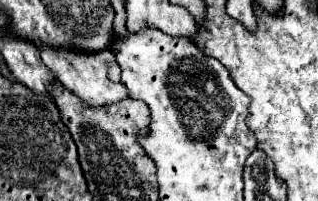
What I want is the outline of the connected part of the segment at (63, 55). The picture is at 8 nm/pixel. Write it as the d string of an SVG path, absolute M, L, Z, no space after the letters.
M41 47L41 59L53 71L55 79L89 107L107 107L121 99L129 99L129 93L125 91L125 87L121 83L109 81L107 77L107 63L115 61L115 55L109 49L99 51L97 55L83 55L75 51L51 51L49 47Z

